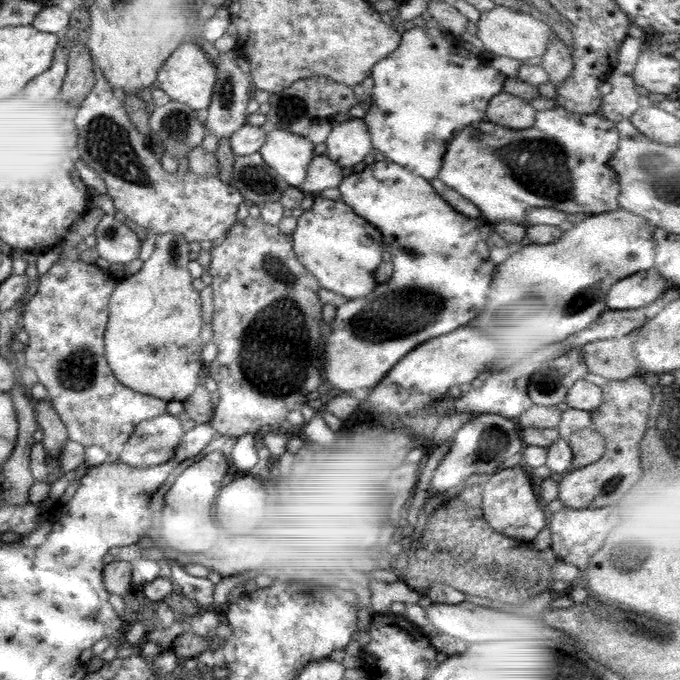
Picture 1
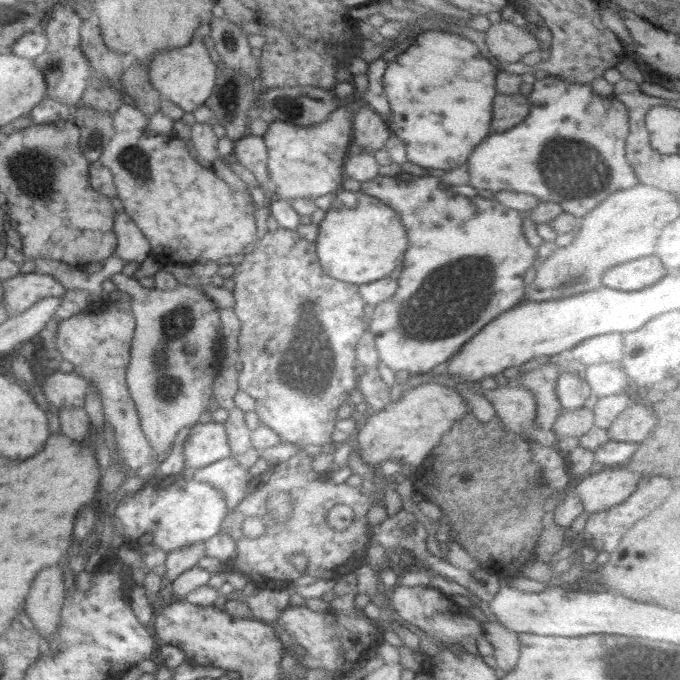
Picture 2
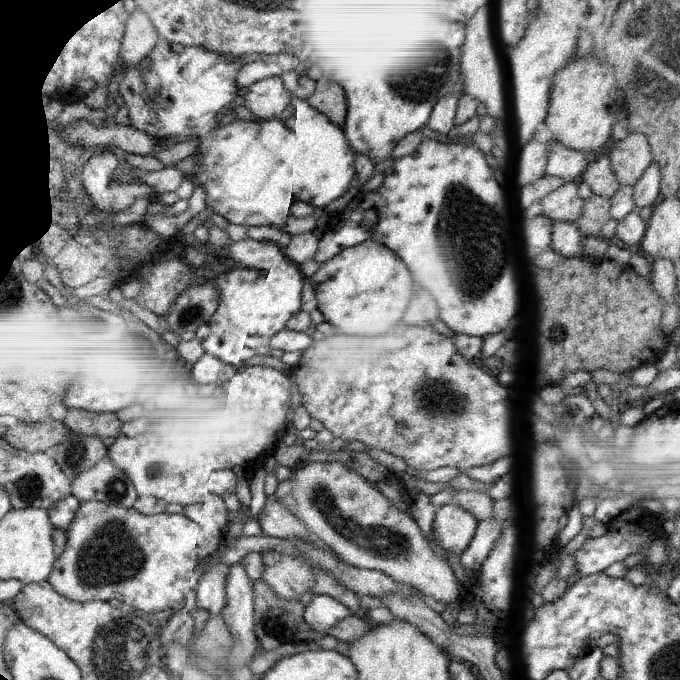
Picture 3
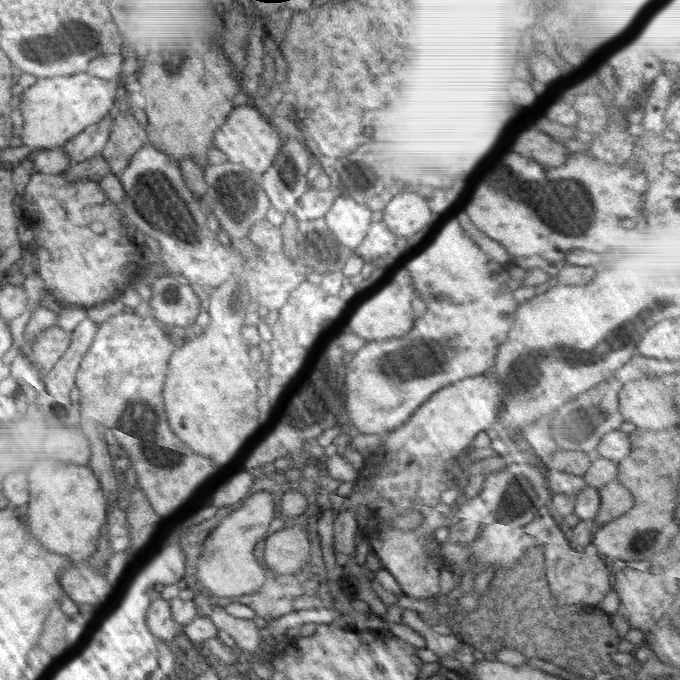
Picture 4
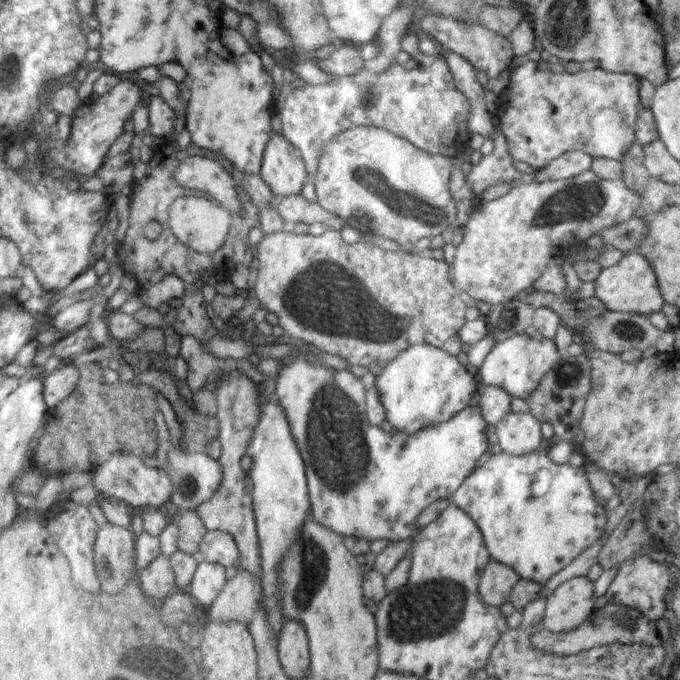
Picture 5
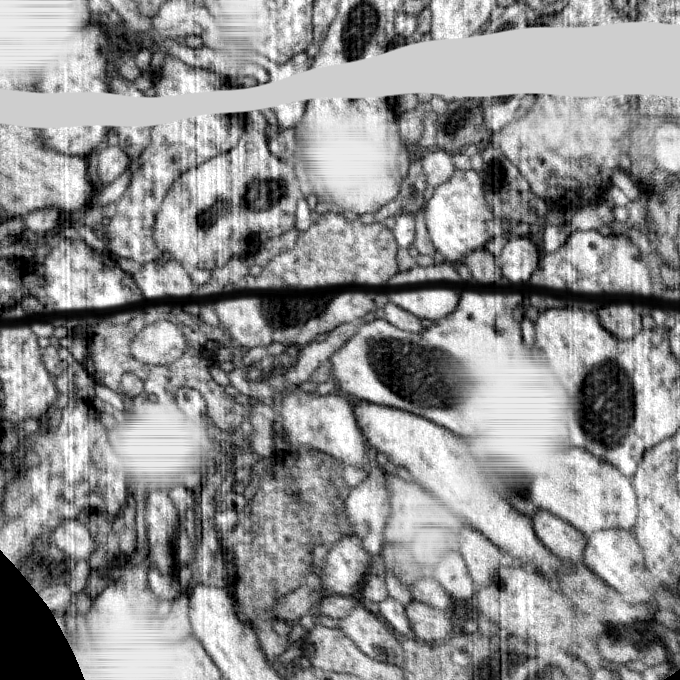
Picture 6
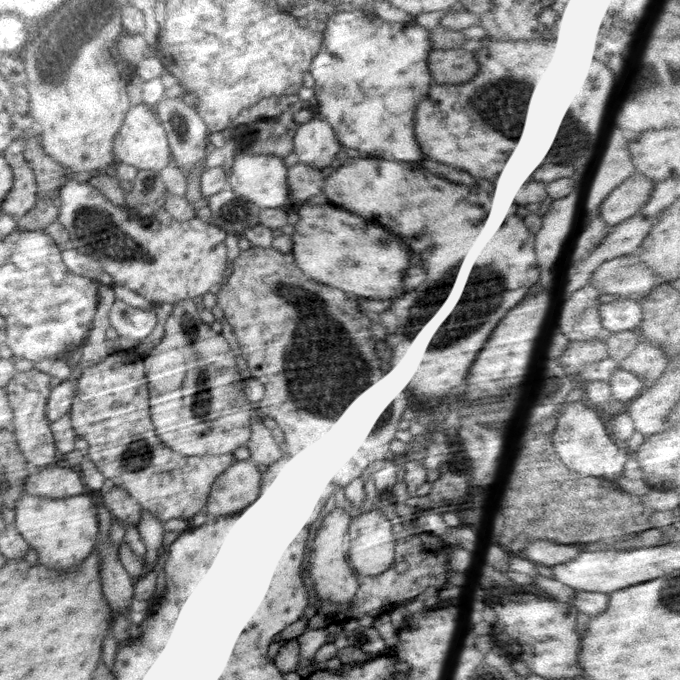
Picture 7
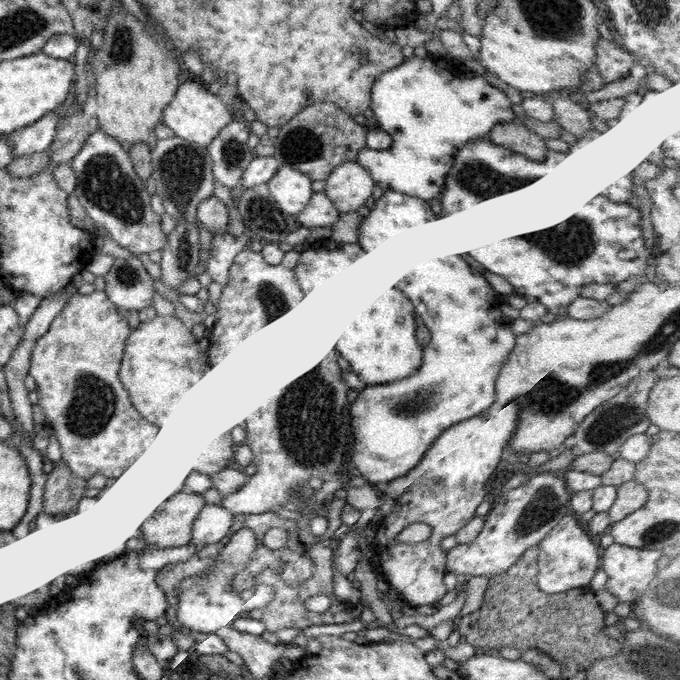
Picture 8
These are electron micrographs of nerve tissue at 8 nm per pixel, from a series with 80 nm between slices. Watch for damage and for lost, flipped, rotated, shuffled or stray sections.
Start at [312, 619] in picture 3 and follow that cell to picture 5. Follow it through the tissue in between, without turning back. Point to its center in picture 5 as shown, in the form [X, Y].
[391, 30]

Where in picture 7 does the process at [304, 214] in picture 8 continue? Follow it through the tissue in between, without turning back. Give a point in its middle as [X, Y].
[304, 180]

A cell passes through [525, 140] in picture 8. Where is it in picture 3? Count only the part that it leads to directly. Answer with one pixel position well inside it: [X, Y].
[327, 99]

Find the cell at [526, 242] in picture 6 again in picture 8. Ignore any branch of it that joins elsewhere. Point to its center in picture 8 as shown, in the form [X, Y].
[349, 185]

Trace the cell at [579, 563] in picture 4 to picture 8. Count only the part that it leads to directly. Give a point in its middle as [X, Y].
[566, 560]

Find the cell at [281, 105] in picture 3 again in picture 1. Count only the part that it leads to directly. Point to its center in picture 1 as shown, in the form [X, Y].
[504, 32]

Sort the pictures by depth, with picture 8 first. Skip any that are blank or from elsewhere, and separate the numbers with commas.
8, 4, 1, 7, 5, 6, 2, 3

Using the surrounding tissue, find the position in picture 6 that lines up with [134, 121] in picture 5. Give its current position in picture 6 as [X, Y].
[35, 335]

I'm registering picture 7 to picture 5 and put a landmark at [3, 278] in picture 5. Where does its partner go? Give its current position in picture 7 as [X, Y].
[483, 653]

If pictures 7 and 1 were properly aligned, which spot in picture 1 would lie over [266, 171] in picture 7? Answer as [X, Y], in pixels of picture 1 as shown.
[297, 149]

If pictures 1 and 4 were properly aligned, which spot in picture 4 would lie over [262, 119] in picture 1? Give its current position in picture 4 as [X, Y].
[323, 184]

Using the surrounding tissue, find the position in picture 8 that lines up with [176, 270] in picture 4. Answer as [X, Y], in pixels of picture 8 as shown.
[126, 246]

